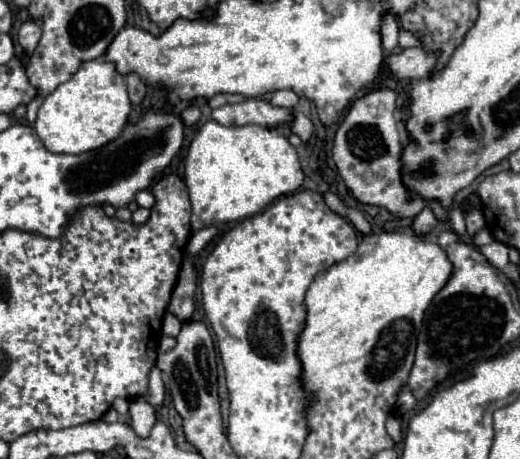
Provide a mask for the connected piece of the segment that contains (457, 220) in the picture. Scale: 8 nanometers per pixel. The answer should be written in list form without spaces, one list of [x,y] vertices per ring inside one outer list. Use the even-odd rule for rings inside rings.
[[[454,208],[454,210],[450,210],[450,224],[452,224],[452,230],[456,230],[456,232],[460,232],[460,234],[464,234],[466,232],[466,226],[464,226],[464,208]]]

